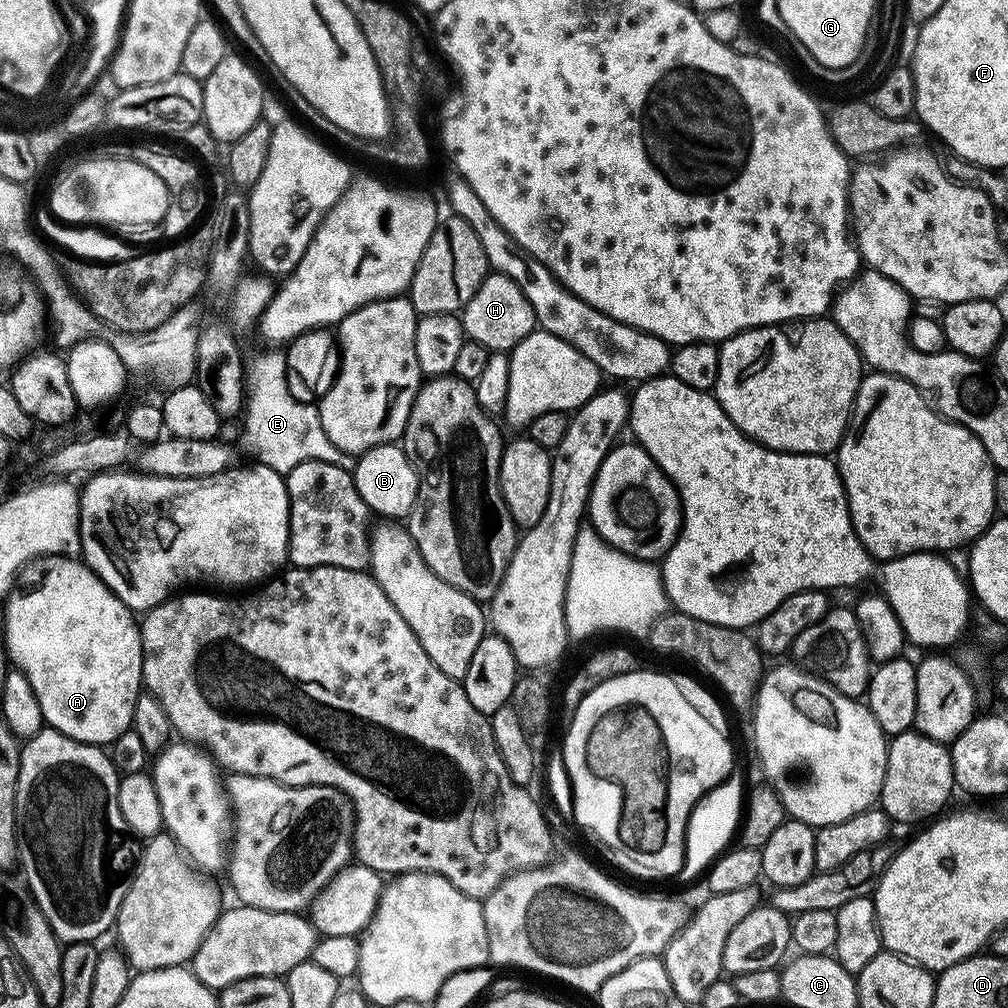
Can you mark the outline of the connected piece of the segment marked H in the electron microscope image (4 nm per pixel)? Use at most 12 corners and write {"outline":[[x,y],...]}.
{"outline":[[489,274],[462,310],[467,339],[508,352],[537,322],[510,278]]}

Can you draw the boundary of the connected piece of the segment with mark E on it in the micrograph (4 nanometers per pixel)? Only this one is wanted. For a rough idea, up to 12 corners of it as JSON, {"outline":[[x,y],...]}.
{"outline":[[285,353],[244,381],[240,440],[283,476],[304,461],[355,471],[319,407],[295,400]]}

